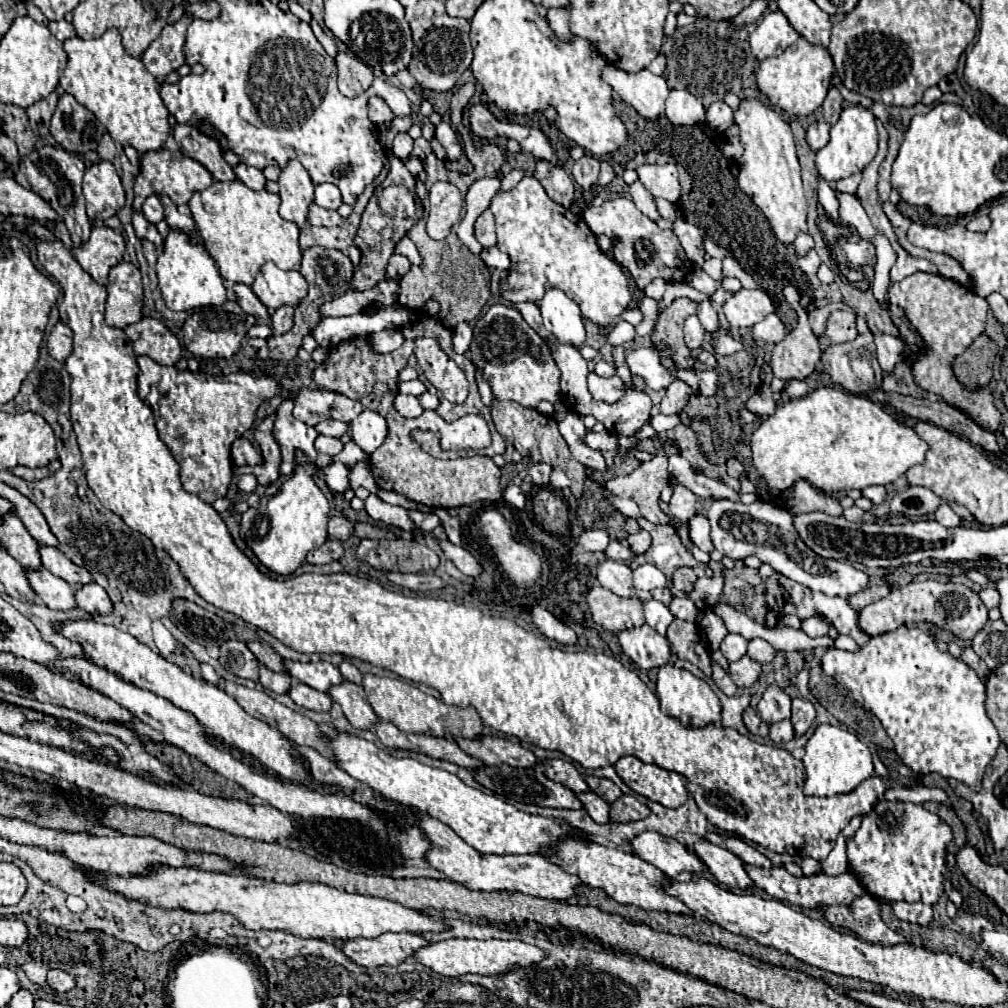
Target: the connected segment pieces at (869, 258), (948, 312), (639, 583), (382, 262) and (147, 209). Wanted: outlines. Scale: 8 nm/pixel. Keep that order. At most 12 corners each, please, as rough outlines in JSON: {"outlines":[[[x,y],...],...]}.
{"outlines":[[[866,239],[847,242],[852,263],[876,264],[875,247]],[[915,273],[889,287],[927,345],[915,383],[995,433],[989,387],[961,385],[953,359],[985,331],[987,301]],[[645,563],[633,571],[633,585],[651,591],[665,587],[667,579],[655,565]],[[391,155],[363,211],[349,283],[373,289],[389,257],[423,217],[415,177]],[[157,195],[143,203],[143,215],[149,223],[159,223],[165,209]]]}

